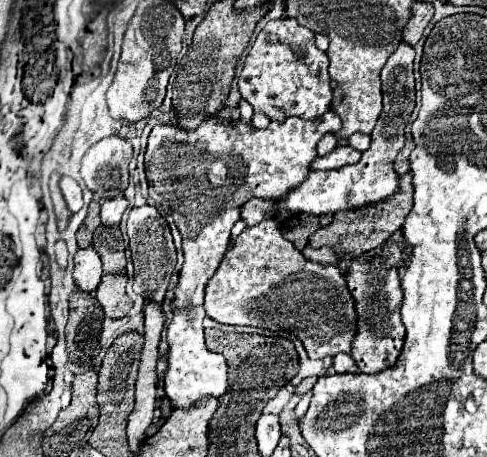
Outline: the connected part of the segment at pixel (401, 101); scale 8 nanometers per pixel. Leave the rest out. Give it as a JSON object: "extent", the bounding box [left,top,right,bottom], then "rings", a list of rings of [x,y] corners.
{"extent":[241,42,415,226],"rings":[[[401,42],[401,46],[389,56],[385,68],[381,70],[381,82],[383,82],[383,112],[371,132],[371,146],[363,152],[361,160],[351,166],[341,166],[335,170],[315,170],[309,174],[309,178],[293,188],[287,194],[287,200],[273,202],[261,198],[251,198],[241,208],[241,218],[247,226],[255,226],[261,220],[272,219],[278,214],[278,210],[291,210],[293,214],[335,214],[341,210],[353,210],[369,204],[377,204],[381,200],[391,198],[395,192],[399,192],[399,174],[393,170],[393,162],[397,154],[401,152],[405,144],[405,126],[409,122],[409,116],[415,108],[415,82],[413,82],[413,58],[415,52],[409,44]]]}

